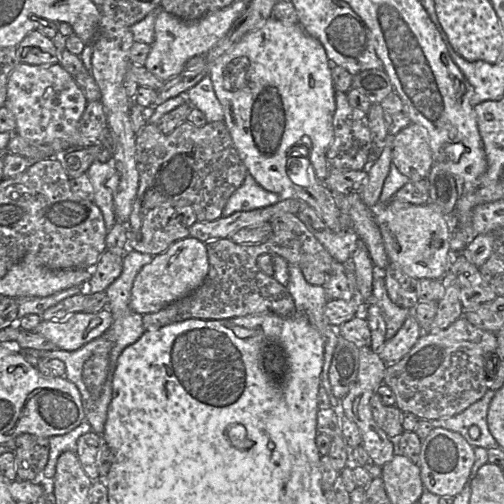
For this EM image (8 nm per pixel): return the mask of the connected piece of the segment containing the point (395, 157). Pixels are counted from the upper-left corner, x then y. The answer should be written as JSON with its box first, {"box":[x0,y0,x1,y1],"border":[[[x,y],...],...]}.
{"box":[390,123,434,181],"border":[[[410,123],[390,138],[392,163],[410,181],[428,178],[434,164],[427,130]]]}

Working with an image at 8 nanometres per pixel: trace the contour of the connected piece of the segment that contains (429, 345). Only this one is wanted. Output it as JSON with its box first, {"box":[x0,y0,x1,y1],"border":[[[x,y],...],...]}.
{"box":[384,316,496,420],"border":[[[462,316],[446,329],[423,332],[402,359],[394,364],[387,364],[384,384],[395,394],[396,406],[402,412],[410,412],[419,419],[427,420],[455,416],[481,399],[488,390],[485,382],[486,355],[496,348],[496,333],[480,329]]]}

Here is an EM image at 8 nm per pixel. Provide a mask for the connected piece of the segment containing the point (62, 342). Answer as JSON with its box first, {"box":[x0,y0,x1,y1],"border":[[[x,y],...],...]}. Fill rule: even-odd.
{"box":[33,310,112,351],"border":[[[109,310],[80,312],[62,320],[41,321],[33,332],[50,340],[59,350],[75,351],[102,336],[112,323]]]}

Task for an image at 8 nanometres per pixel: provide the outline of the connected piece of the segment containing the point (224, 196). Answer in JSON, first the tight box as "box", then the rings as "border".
{"box":[127,120,248,241],"border":[[[224,120],[202,127],[185,121],[169,134],[163,134],[157,125],[147,123],[136,135],[135,149],[139,183],[127,221],[128,241],[130,234],[141,228],[147,211],[158,206],[174,207],[179,200],[191,204],[198,222],[223,217],[228,199],[248,174]]]}

